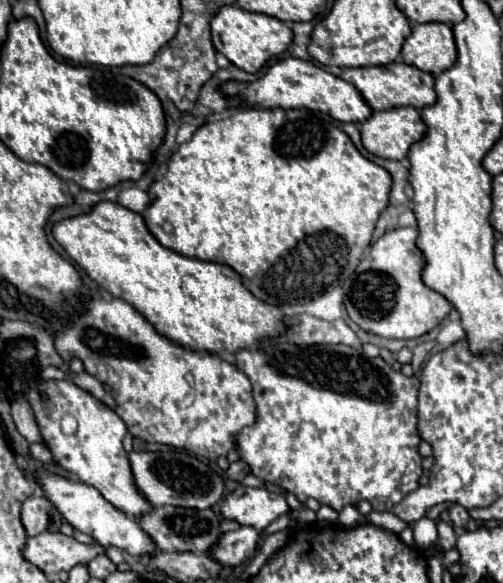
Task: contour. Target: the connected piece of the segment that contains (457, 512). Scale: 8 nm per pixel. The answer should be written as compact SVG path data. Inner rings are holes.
M454 504L454 506L448 510L448 516L450 516L450 522L452 522L452 526L454 526L456 530L464 530L466 524L468 524L468 520L470 520L468 510L462 508L462 506L458 506L458 504Z

